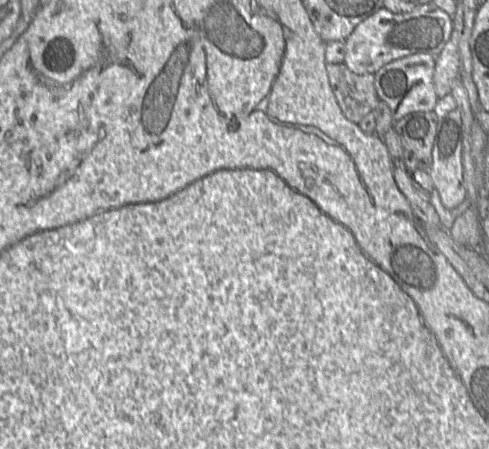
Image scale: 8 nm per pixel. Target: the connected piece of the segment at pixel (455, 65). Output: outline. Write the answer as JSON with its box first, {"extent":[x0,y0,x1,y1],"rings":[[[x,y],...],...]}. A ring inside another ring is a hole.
{"extent":[433,32,460,99],"rings":[[[453,32],[440,54],[435,58],[433,84],[438,99],[450,94],[452,83],[460,77],[460,59],[456,32]]]}

